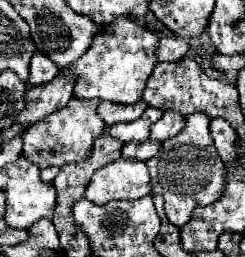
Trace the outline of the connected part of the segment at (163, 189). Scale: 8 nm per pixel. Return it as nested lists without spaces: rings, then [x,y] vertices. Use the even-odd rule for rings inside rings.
[[[204,113],[186,115],[186,125],[178,137],[180,137],[178,145],[168,145],[172,153],[158,153],[146,161],[146,167],[150,171],[152,195],[164,197],[166,217],[176,227],[184,225],[190,219],[190,213],[194,207],[198,205],[204,207],[220,199],[224,185],[226,185],[224,181],[226,167],[212,145],[212,137],[208,131],[208,115]],[[190,139],[194,139],[194,145],[190,143]]]

